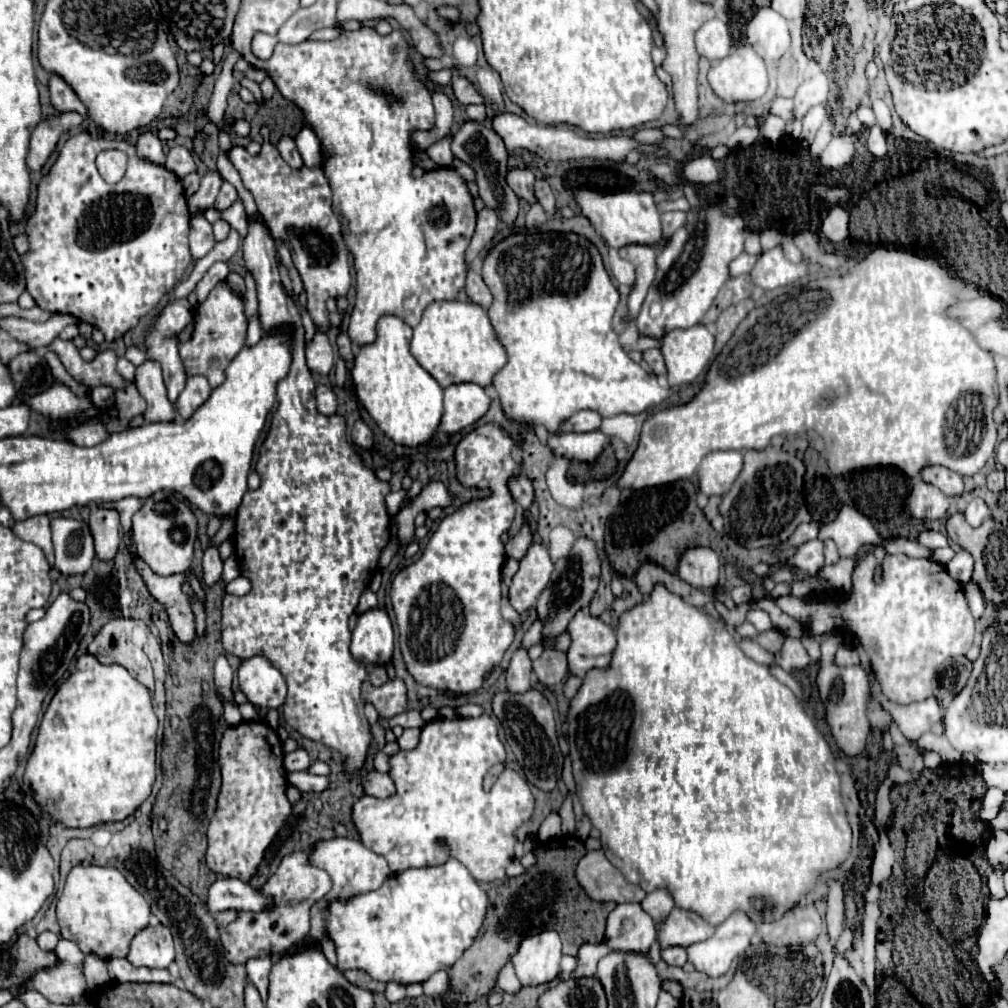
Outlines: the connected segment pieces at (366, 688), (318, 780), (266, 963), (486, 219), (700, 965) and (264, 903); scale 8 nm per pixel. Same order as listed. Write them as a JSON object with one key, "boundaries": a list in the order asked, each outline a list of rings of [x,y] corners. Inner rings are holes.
{"boundaries":[[[[390,679],[382,687],[372,687],[372,683],[364,681],[362,701],[370,701],[382,717],[390,719],[406,711],[406,685],[402,679]]],[[[294,771],[288,773],[288,783],[298,787],[300,791],[314,791],[320,793],[324,789],[328,789],[328,777],[318,777],[318,775],[310,775],[308,771]]],[[[264,957],[264,959],[248,959],[248,963],[246,963],[248,979],[260,991],[262,1001],[266,1001],[266,995],[268,995],[268,973],[270,973],[270,969],[272,969],[272,959],[270,957]]],[[[485,207],[478,213],[478,225],[476,225],[472,243],[466,251],[466,263],[472,263],[480,255],[480,251],[492,241],[492,237],[496,235],[496,225],[498,225],[498,217],[492,209]]],[[[738,911],[720,923],[710,939],[688,945],[688,961],[696,971],[706,973],[708,977],[720,977],[730,969],[732,961],[750,947],[754,933],[756,927],[750,917]]],[[[216,879],[208,889],[206,909],[208,913],[218,913],[226,909],[262,911],[272,905],[270,897],[258,893],[258,889],[246,885],[240,879]]]]}

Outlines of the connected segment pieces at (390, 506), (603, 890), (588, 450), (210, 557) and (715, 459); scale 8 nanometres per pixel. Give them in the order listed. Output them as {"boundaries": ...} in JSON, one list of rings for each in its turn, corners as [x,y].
{"boundaries":[[[[402,489],[402,491],[398,491],[398,493],[390,493],[390,495],[386,497],[386,509],[388,509],[390,515],[396,515],[396,513],[400,511],[400,505],[402,505],[404,495],[406,495],[406,491]]],[[[604,851],[586,853],[576,865],[576,879],[594,901],[614,901],[614,903],[632,903],[642,901],[646,893],[624,879],[624,875],[606,859]]],[[[590,431],[590,433],[558,433],[550,435],[548,447],[554,455],[594,463],[604,447],[610,443],[610,439],[602,431]]],[[[208,547],[204,551],[204,561],[202,561],[202,579],[206,587],[212,587],[214,583],[220,581],[222,575],[222,561],[218,555],[216,547]]],[[[742,451],[708,453],[698,467],[700,491],[704,495],[726,495],[742,469]]]]}

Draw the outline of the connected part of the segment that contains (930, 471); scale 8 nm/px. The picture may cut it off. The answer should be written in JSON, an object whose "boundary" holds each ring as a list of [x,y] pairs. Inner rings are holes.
{"boundary":[[[926,467],[922,471],[922,479],[926,483],[932,483],[938,489],[942,489],[942,493],[946,493],[948,497],[958,497],[964,491],[962,475],[946,469],[946,467]]]}

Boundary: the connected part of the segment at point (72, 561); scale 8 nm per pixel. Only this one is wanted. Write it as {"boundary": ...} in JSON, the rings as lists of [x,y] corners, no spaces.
{"boundary":[[[54,517],[52,543],[54,543],[54,567],[66,575],[66,571],[88,571],[94,559],[94,543],[90,529],[84,521]]]}

